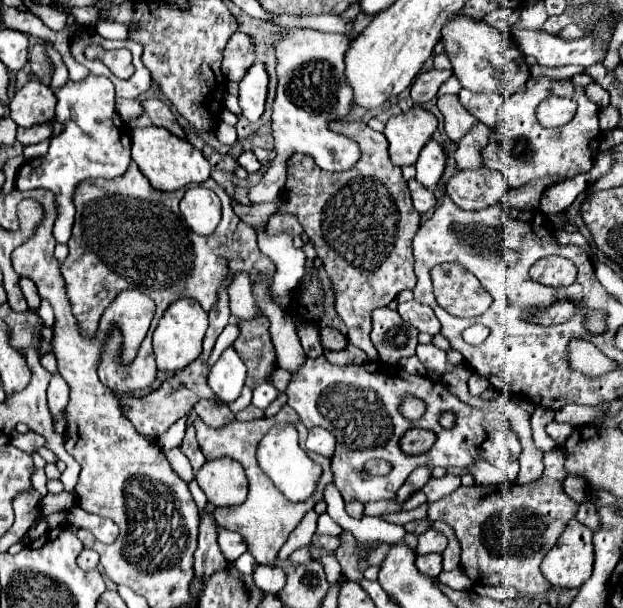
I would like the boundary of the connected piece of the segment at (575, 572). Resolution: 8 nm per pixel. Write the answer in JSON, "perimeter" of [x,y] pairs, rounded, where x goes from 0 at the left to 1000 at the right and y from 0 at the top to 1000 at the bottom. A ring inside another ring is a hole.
{"perimeter":[[[926,854],[910,860],[910,870],[875,913],[868,926],[872,949],[897,969],[929,969],[952,936],[949,870],[929,863]]]}

